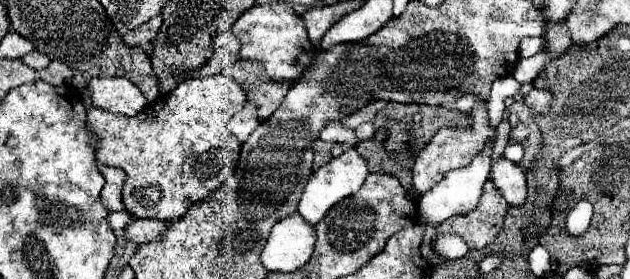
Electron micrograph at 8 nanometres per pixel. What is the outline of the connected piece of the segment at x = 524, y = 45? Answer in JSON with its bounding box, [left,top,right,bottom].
[519,38,545,58]

